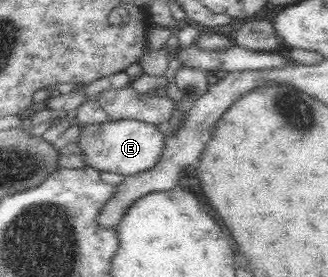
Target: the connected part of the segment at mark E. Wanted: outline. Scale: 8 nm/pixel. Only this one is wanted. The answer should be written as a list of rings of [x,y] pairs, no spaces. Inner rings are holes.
[[[121,119],[81,127],[77,145],[85,165],[98,171],[113,171],[128,176],[153,167],[163,153],[164,131],[151,123]]]

